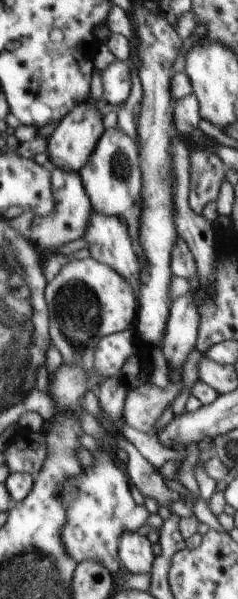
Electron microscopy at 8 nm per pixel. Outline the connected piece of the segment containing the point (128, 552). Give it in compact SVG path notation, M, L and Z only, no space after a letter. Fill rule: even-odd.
M125 530L119 536L121 538L119 538L117 554L120 563L132 574L151 573L155 556L148 538L139 534L137 530Z

